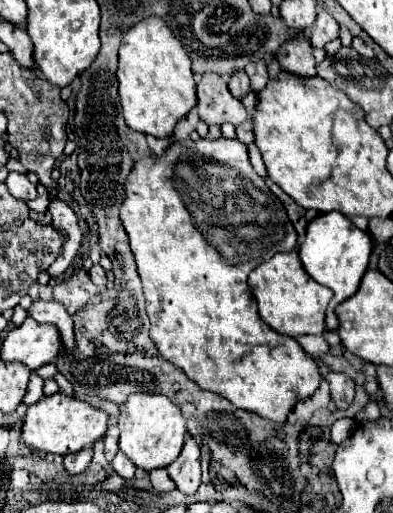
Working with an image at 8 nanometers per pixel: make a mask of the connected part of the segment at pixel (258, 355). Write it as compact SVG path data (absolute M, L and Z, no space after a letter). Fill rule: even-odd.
M228 138L198 140L198 142L184 140L184 142L174 142L162 158L146 158L146 160L136 162L132 168L132 174L126 180L126 200L120 208L120 220L124 222L124 228L130 236L130 248L134 252L134 258L138 264L138 274L142 278L146 304L148 304L148 316L152 322L150 338L154 340L162 358L172 362L176 368L180 368L202 390L214 392L214 394L234 402L236 408L254 412L262 418L268 418L268 420L280 424L280 426L284 422L288 422L288 414L294 410L294 406L302 400L308 400L318 390L322 378L320 378L316 360L312 356L308 356L294 338L282 336L276 330L268 328L266 322L262 322L262 318L258 316L256 302L252 302L252 296L248 292L246 280L248 280L248 274L252 268L256 268L260 262L272 258L278 252L292 252L296 248L296 230L286 214L286 208L272 194L272 190L266 186L266 182L254 172L250 158L248 158L248 146L242 144L240 140L228 140Z

